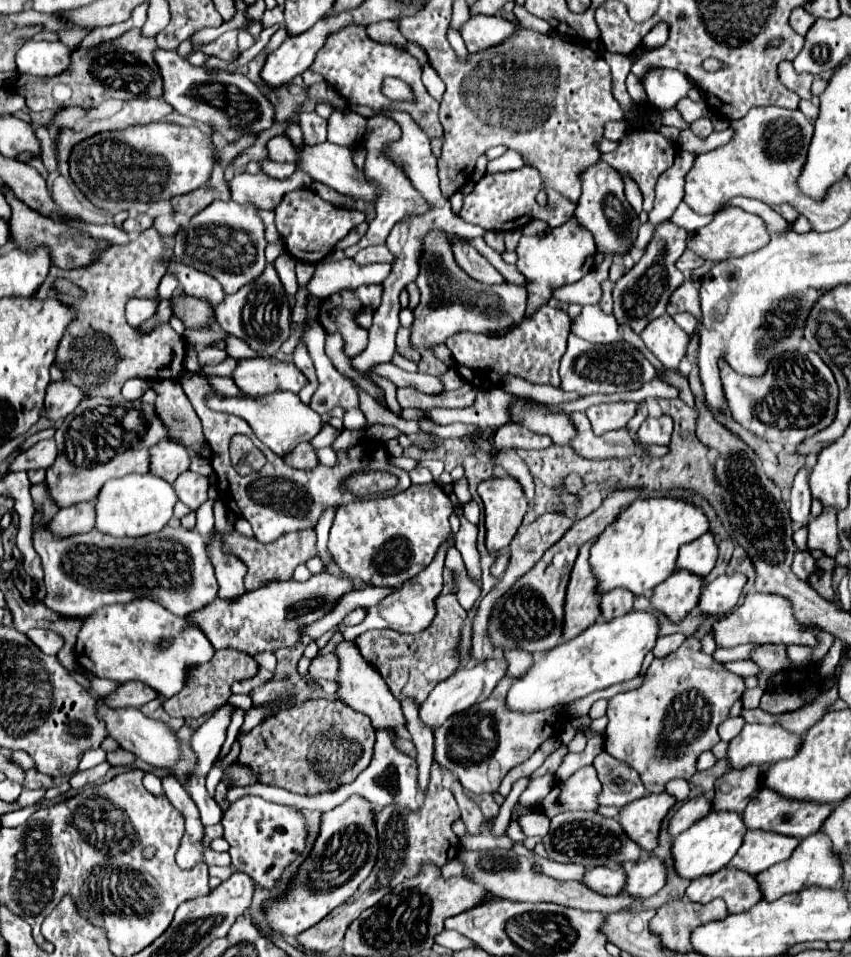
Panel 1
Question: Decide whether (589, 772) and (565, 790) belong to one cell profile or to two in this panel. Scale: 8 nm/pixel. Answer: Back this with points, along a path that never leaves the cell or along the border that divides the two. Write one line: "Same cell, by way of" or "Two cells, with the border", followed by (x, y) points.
Same cell, by way of (577, 779)

